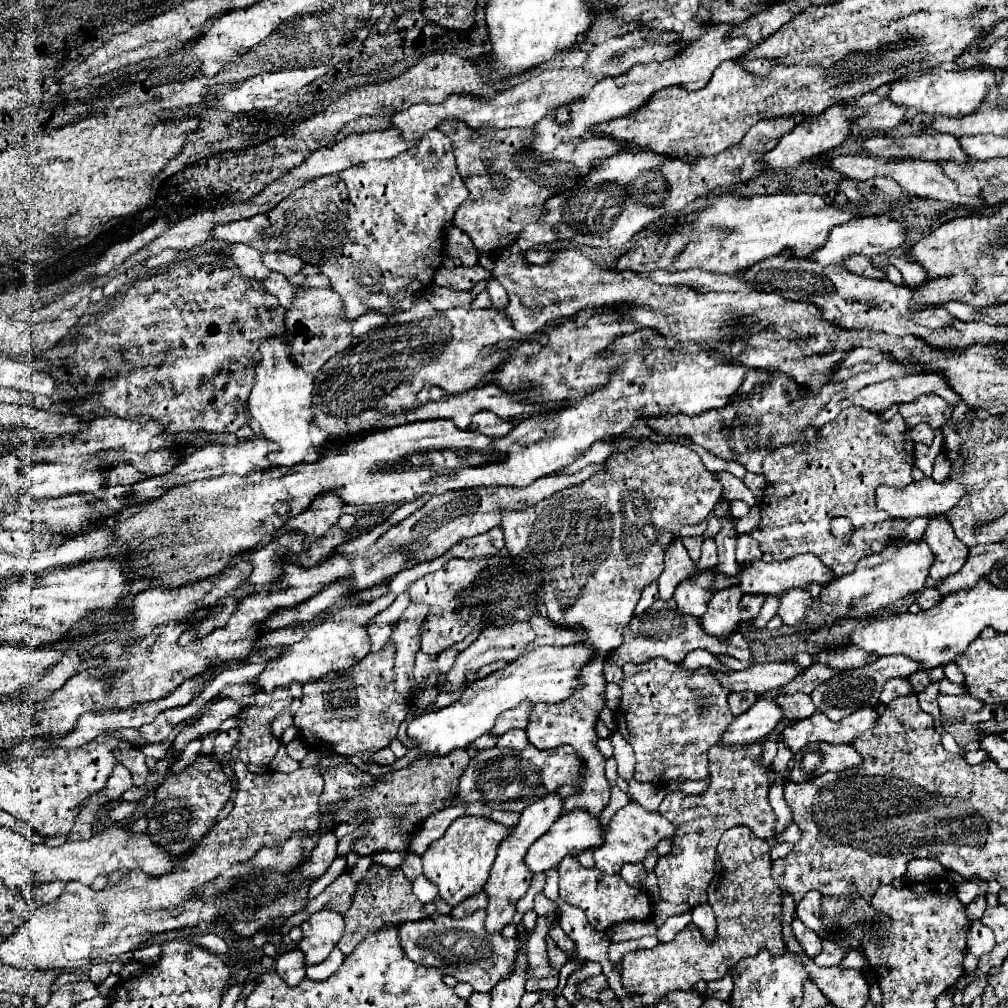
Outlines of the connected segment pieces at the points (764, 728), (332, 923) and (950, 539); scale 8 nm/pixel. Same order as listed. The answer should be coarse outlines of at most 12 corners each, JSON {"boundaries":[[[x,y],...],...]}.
{"boundaries":[[[759,699],[725,731],[725,745],[759,743],[783,719]],[[335,911],[313,913],[303,925],[307,965],[327,959],[343,935]],[[943,515],[931,519],[923,541],[937,553],[933,581],[959,571],[969,549]]]}

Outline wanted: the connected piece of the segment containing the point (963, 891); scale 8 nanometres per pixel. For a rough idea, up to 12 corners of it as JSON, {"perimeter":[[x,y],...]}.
{"perimeter":[[965,881],[957,889],[961,903],[987,895],[985,881]]}

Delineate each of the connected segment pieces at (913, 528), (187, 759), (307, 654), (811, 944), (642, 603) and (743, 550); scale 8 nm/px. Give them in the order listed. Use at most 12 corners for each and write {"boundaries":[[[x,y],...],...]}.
{"boundaries":[[[915,518],[902,531],[890,532],[892,538],[907,538],[909,541],[921,539],[928,518]],[[200,739],[190,742],[171,767],[178,774],[196,760]],[[365,623],[317,625],[269,661],[273,691],[353,667],[371,651]],[[793,919],[793,935],[811,959],[821,953],[821,937],[799,919]],[[657,583],[649,585],[641,595],[635,615],[643,613],[659,599]],[[747,533],[737,537],[737,563],[747,567],[763,555]]]}

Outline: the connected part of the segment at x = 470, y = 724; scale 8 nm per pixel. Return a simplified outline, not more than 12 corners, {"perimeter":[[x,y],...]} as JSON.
{"perimeter":[[539,647],[413,719],[423,757],[467,749],[519,703],[561,703],[597,651]]}

